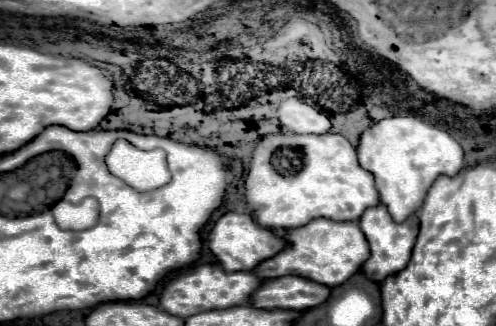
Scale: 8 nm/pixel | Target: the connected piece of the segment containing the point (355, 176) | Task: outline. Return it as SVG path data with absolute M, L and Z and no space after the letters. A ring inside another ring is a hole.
M267 134L259 140L253 150L253 160L245 178L245 200L251 206L255 220L263 228L299 228L315 218L329 218L337 222L359 220L365 208L379 204L379 194L373 182L373 176L367 170L361 170L357 162L355 148L341 134ZM285 164L301 164L299 170L289 170Z

